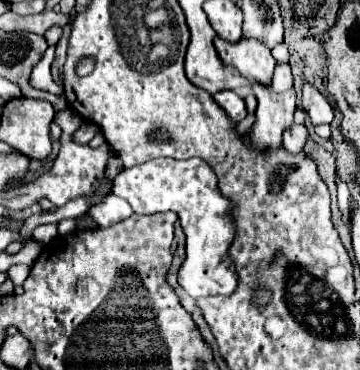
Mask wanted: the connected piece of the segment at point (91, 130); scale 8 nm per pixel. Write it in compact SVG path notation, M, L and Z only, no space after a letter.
M83 122L83 126L75 132L73 138L79 144L89 144L89 140L95 136L95 130L97 130L97 126L93 122Z

